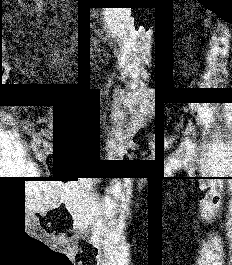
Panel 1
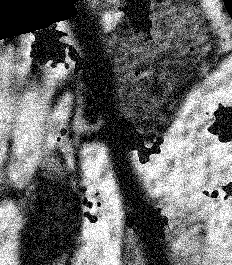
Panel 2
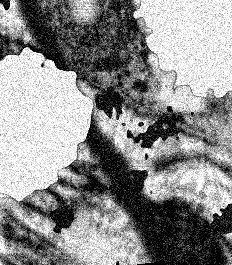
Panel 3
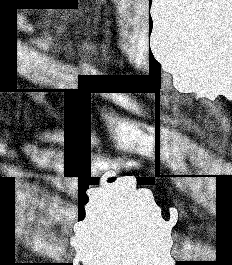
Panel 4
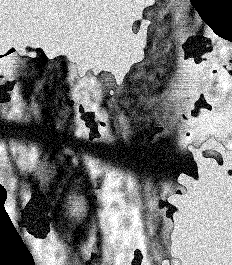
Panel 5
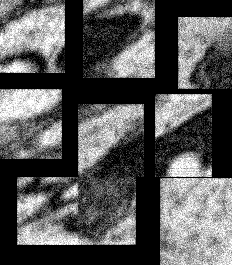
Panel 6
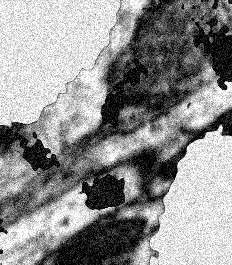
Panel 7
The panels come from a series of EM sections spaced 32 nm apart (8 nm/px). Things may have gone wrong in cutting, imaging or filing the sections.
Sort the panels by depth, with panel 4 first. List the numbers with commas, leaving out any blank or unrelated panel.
4, 7, 2, 5, 6, 1, 3

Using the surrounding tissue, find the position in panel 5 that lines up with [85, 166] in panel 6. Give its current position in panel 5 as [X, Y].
[105, 237]

